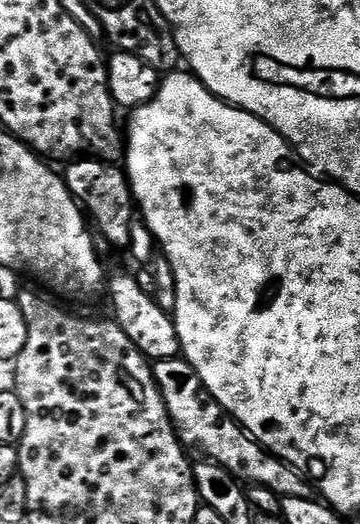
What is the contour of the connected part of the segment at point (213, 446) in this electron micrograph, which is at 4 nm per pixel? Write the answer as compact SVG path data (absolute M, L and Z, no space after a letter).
M155 361L152 368L174 430L187 450L199 449L203 458L226 468L238 482L250 487L270 489L280 498L308 499L315 496L314 486L300 470L268 452L233 417L222 410L220 403L216 403L216 399L204 387L200 375L196 375L187 361Z

